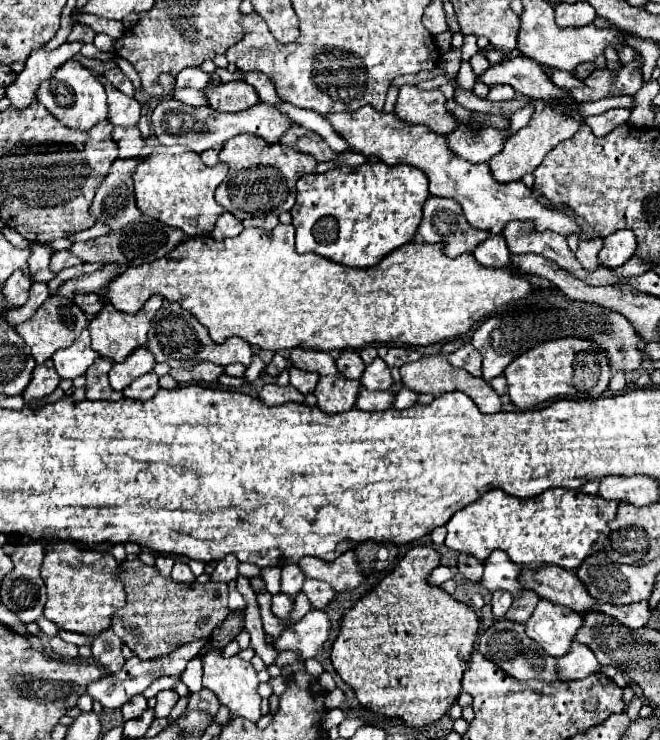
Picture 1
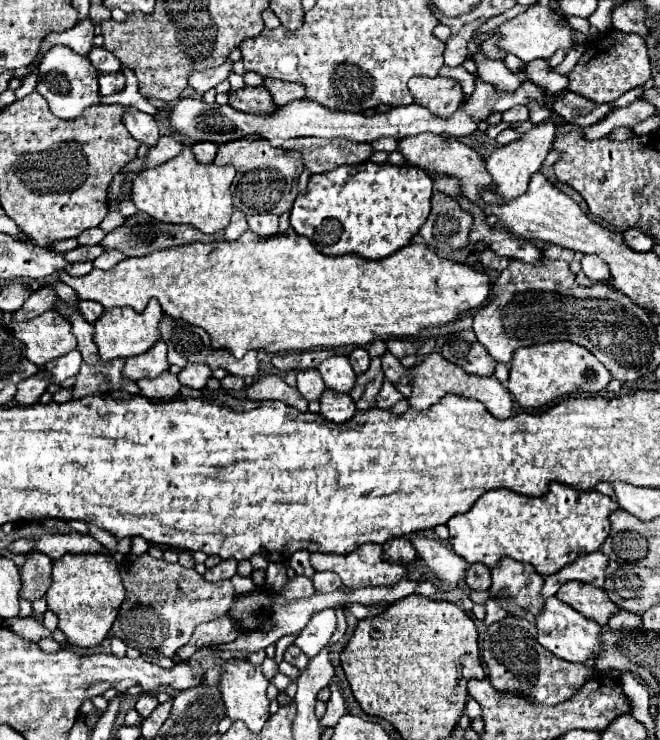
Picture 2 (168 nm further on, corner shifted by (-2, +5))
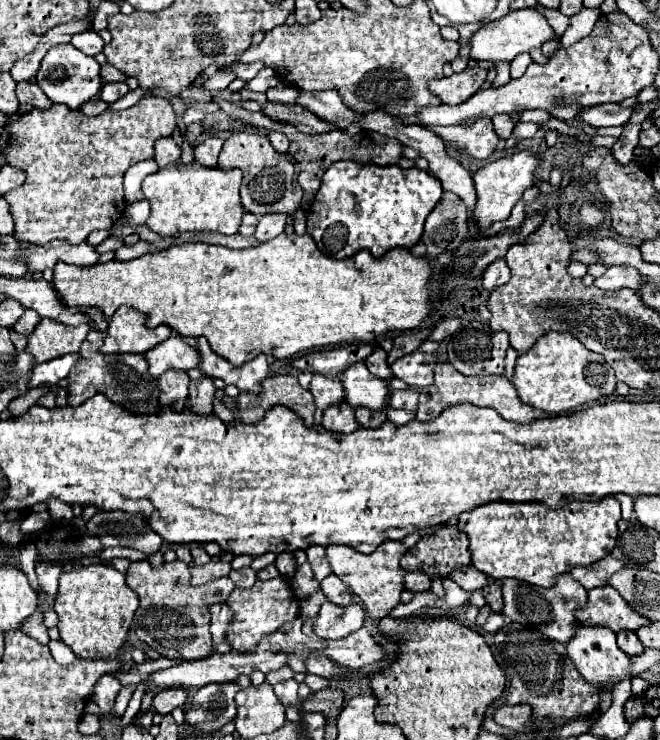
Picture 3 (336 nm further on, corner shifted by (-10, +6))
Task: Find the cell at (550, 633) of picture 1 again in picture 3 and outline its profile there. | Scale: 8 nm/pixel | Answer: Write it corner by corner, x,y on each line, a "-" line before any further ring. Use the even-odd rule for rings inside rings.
576,623
574,625
574,637
564,645
568,659
576,665
580,675
596,685
598,689
604,689
604,683
618,683
622,679
628,679
628,667
630,667
630,657
616,645
616,633
608,627
590,627

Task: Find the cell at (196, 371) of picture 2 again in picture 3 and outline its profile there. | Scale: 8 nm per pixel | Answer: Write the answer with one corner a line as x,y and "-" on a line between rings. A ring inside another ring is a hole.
200,377
190,381
190,397
188,405
192,405
192,411
200,411
202,415
208,415
212,411
212,399
214,399
214,379
212,377

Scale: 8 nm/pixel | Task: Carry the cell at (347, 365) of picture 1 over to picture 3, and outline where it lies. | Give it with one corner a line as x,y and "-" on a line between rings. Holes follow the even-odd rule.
376,347
372,351
372,355
368,355
368,359
364,359
364,363
370,369
370,373
374,373
376,377
386,379
386,381
392,379
392,371
390,371
390,367
386,363
386,353
380,347

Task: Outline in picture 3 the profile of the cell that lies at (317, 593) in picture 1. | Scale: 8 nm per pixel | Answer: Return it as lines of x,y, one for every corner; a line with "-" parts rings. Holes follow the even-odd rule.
330,573
322,583
322,593
326,595
328,601
332,601
334,605
340,605
340,607
346,607
352,603
352,595
348,591
348,587
342,583
340,577
336,577
334,573

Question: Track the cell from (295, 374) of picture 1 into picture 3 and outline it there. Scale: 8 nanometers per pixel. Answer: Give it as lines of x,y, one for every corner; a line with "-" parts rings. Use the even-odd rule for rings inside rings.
312,375
310,393
314,395
314,403
318,409
326,409
334,403
340,403
344,399
344,391
340,387
338,377
324,377
324,375

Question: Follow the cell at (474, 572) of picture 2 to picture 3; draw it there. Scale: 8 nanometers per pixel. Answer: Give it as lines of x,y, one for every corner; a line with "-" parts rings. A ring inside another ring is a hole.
490,579
490,583
482,589
484,597
486,597
486,603
490,605
492,611
502,611
502,591
500,591
500,583
496,579

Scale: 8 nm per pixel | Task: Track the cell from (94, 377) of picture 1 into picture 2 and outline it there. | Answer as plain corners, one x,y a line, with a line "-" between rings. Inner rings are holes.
56,300
54,304
56,310
60,310
72,324
72,334
78,338
78,352
82,354
82,366
80,366
80,372
76,374
76,382
74,382
74,388
72,388
72,398
82,398
82,396
90,396
90,394
100,394
100,392
110,392
110,390
126,390
130,394
138,394
140,388
136,386
134,380
128,380
122,376
122,368
124,368
124,360
100,360
98,352
96,352
96,344
94,344
94,336
92,336
92,324
88,324
80,312
74,312
68,302
64,300
-
130,382
130,388
126,386

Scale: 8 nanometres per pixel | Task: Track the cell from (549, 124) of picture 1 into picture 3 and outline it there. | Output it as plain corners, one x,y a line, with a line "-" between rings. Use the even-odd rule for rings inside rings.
524,149
518,153
506,155
502,159
496,159
474,173
474,185
476,185
476,195
478,195
474,219
478,221
478,227
482,231
486,231
496,221
508,219
510,211
520,201
522,193
534,185
534,175
536,175
536,169
540,167
540,163
542,163
542,159
538,159
538,155
534,151

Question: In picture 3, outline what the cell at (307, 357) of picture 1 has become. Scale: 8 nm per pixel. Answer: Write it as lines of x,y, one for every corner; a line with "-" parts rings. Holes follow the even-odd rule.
362,361
342,371
342,387
344,397
352,407
382,409
386,405
388,383
374,377

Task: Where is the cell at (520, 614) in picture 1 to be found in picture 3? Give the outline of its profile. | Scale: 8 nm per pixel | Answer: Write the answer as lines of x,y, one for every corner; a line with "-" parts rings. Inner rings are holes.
606,555
604,559
596,561
596,563
588,565
588,567
572,567
572,569
570,569
570,575
576,577
576,579
584,585
584,589
592,589
592,587
602,587
602,585
606,585
608,579
610,579
618,569
622,569
622,567
624,567
624,565
622,565
618,559
614,559
612,555

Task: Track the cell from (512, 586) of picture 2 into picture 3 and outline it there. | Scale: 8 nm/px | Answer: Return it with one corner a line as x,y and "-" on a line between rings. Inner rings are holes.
564,573
564,575
556,575
554,585
548,589
532,587
528,583
520,583
518,579
504,579
502,581
502,595
504,595
502,615
510,617
516,623
538,627
546,637
566,643
572,637
570,627
576,623
574,609
584,605
586,589
576,579
572,579
570,573

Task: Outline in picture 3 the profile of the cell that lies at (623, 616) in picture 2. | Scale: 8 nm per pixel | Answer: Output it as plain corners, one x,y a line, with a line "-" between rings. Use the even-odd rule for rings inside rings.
624,629
624,631
618,631
616,635
618,635
618,647
620,647
622,651
626,651
630,657
632,657
632,655
640,655
640,653
644,651
644,645
640,643
636,631

